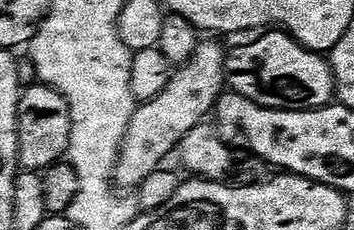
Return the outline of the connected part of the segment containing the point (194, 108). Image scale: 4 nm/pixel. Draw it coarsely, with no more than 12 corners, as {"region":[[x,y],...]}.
{"region":[[198,41],[127,124],[113,170],[136,191],[214,113],[227,50]]}

